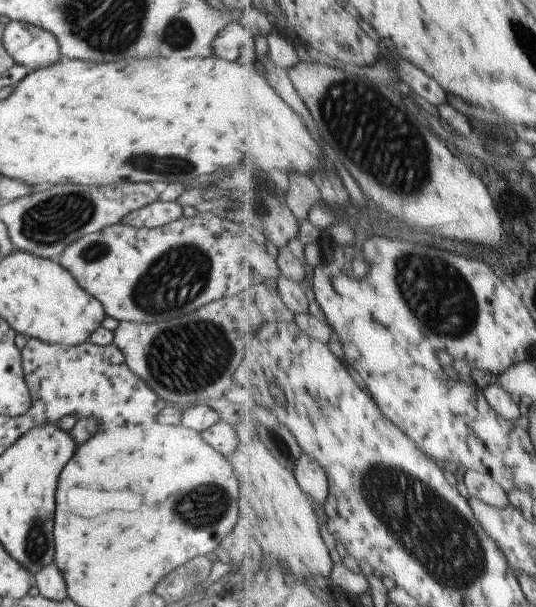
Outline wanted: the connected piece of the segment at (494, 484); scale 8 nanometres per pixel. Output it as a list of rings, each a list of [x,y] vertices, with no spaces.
[[[477,470],[468,471],[463,488],[474,500],[479,498],[486,505],[498,508],[512,505],[507,490],[487,473]]]

